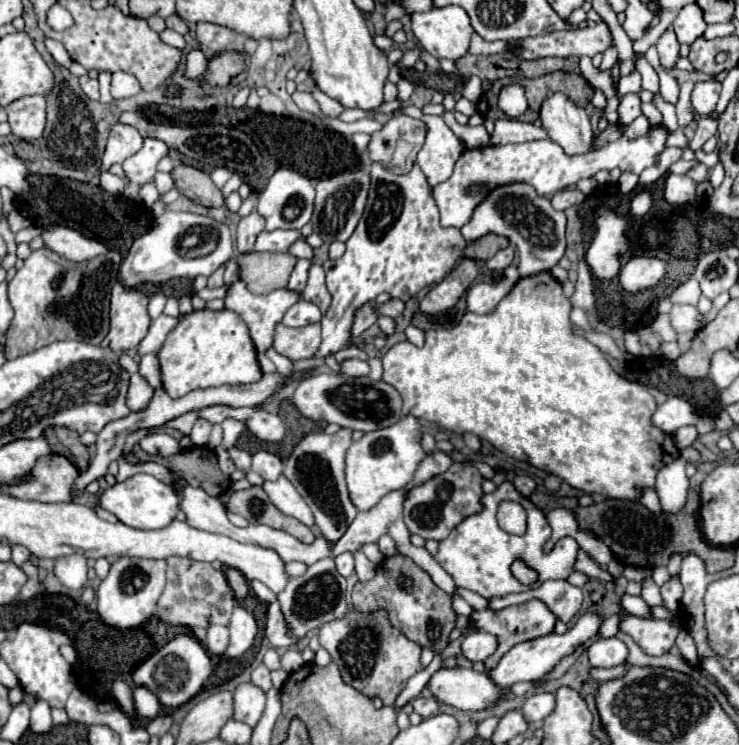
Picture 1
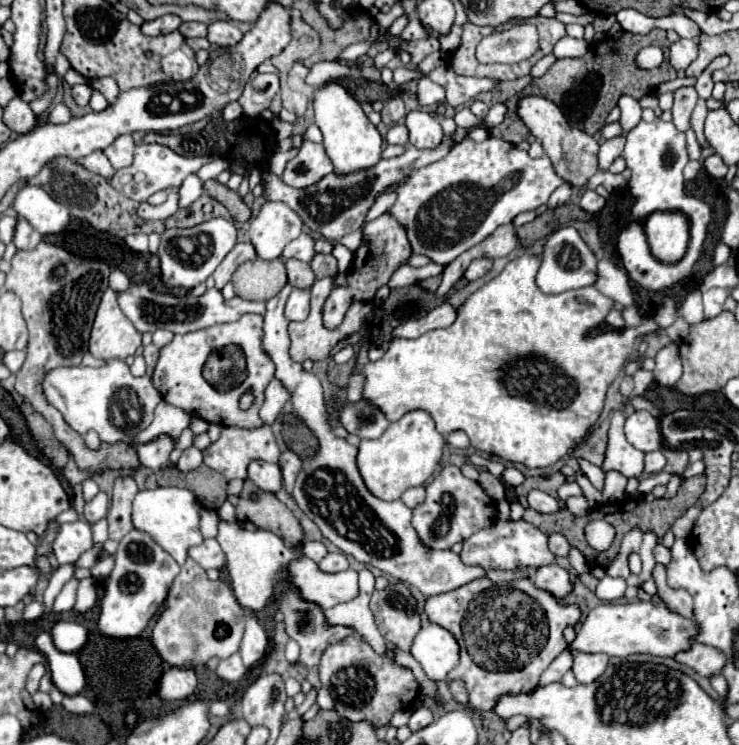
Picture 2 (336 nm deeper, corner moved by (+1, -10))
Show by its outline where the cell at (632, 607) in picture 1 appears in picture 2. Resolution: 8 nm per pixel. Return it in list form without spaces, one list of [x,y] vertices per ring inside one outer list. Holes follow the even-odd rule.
[[[606,575],[604,579],[600,579],[594,593],[600,601],[618,601],[618,599],[624,597],[624,591],[626,591],[626,581],[624,579]]]

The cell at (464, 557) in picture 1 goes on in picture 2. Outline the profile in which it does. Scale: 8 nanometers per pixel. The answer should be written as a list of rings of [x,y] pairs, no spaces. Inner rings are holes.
[[[496,521],[490,527],[474,533],[464,541],[460,553],[466,565],[480,565],[484,569],[520,569],[520,567],[542,567],[554,563],[552,551],[548,551],[548,535],[532,527],[532,523],[520,521]]]

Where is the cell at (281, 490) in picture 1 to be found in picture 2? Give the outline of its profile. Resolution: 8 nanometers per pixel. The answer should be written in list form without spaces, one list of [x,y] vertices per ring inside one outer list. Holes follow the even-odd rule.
[[[252,461],[248,465],[248,477],[262,489],[270,493],[278,493],[282,485],[282,473],[278,465],[266,463],[266,461]]]

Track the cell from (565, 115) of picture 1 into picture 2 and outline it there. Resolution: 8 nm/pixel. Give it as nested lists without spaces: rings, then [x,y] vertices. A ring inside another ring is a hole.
[[[522,97],[518,103],[518,115],[524,119],[530,133],[542,143],[544,153],[550,157],[554,171],[572,187],[582,189],[588,179],[598,171],[598,141],[592,135],[570,127],[562,111],[554,103],[548,103],[548,99]]]

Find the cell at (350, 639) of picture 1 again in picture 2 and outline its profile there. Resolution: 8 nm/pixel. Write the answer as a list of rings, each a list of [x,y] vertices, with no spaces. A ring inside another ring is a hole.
[[[350,635],[348,639],[328,647],[320,661],[320,679],[330,691],[336,711],[348,721],[370,721],[374,727],[384,727],[390,723],[392,715],[400,709],[410,709],[414,699],[420,695],[420,685],[414,673],[406,667],[396,667],[378,655],[364,639]]]

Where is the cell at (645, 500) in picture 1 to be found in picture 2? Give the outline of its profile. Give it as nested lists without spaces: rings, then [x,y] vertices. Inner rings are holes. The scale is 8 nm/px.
[[[580,459],[580,469],[586,473],[586,477],[590,479],[590,483],[592,483],[596,489],[602,491],[602,487],[604,487],[604,471],[602,471],[598,465],[594,465],[594,463],[586,461],[586,459]]]

